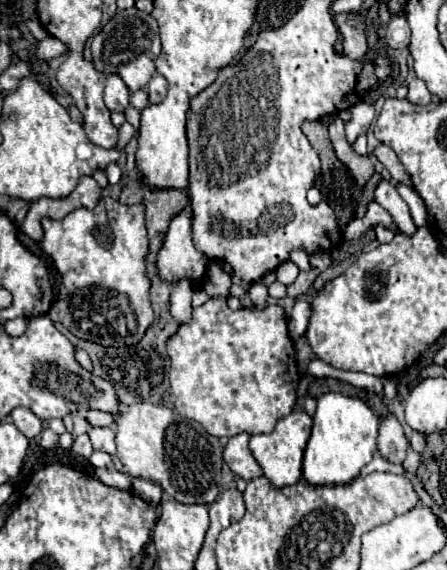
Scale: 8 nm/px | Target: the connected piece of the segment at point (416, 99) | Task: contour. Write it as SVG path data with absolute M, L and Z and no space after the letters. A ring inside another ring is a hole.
M413 80L409 82L409 94L407 94L407 100L413 102L413 104L419 104L419 106L425 106L431 102L431 92L427 90L425 82L423 80Z

